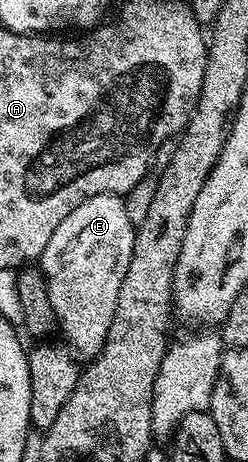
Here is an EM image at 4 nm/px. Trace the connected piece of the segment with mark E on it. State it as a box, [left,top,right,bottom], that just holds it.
[40,195,136,360]

